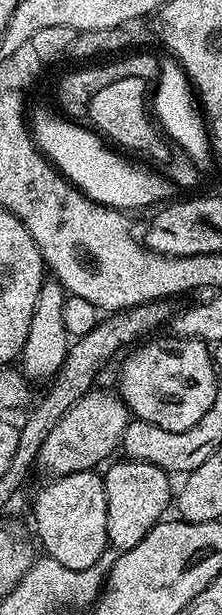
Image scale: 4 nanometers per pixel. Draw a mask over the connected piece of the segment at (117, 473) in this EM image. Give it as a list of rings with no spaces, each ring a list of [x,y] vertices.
[[[136,459],[122,462],[112,462],[106,468],[108,471],[102,472],[107,506],[107,542],[116,552],[128,551],[133,549],[133,545],[138,545],[145,533],[149,533],[149,529],[156,527],[168,514],[167,506],[173,503],[172,476],[168,472]]]

